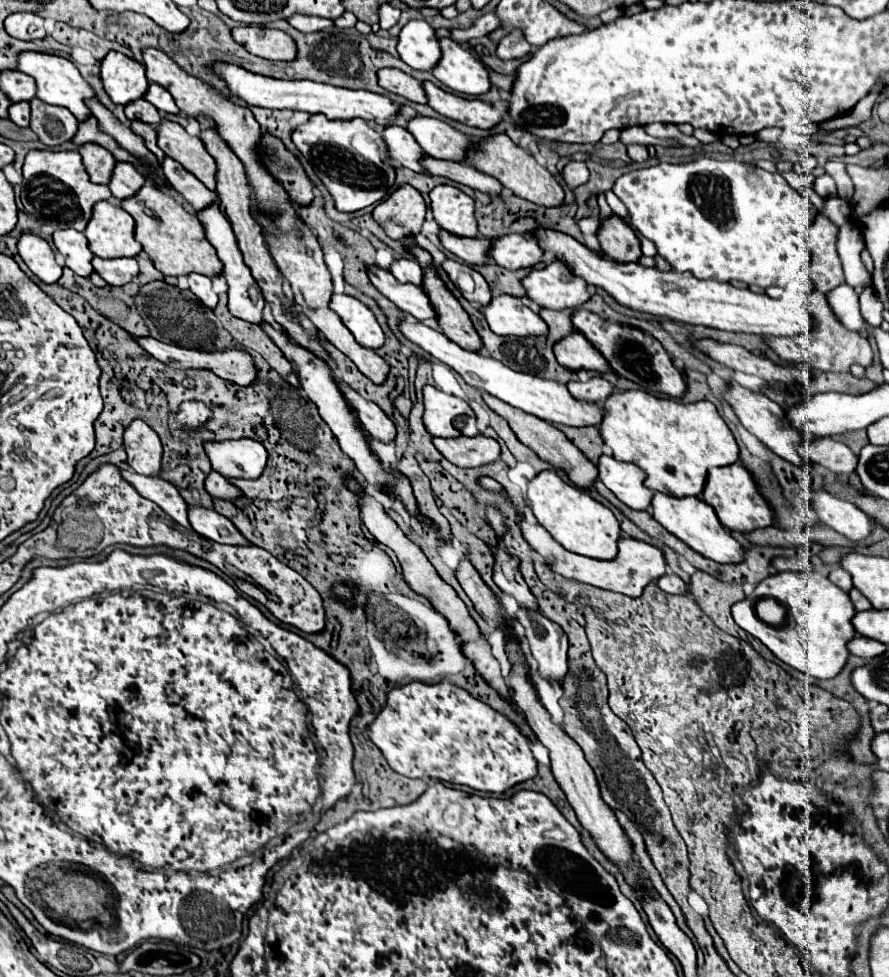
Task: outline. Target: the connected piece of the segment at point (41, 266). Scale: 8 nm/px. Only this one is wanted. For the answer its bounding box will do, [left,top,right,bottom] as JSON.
[18,234,62,284]

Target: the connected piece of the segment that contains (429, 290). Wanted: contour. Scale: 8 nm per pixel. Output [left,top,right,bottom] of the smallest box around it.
[406,238,482,350]

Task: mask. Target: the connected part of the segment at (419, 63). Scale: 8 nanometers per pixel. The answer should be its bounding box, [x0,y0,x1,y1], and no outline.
[398,20,442,70]

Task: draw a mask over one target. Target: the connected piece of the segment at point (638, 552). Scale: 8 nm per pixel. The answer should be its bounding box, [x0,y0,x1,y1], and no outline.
[520,518,666,598]

